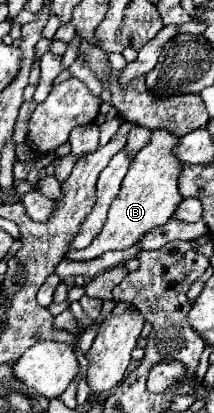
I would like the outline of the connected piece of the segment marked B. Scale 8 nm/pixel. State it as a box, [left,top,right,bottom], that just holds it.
[66,129,184,261]

